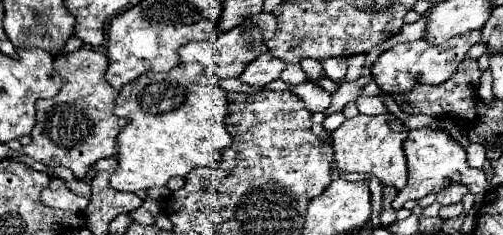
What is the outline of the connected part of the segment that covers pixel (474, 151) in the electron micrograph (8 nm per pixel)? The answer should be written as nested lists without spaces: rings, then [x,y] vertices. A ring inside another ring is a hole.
[[[483,144],[467,146],[467,162],[473,168],[483,168],[485,166],[485,146]]]

